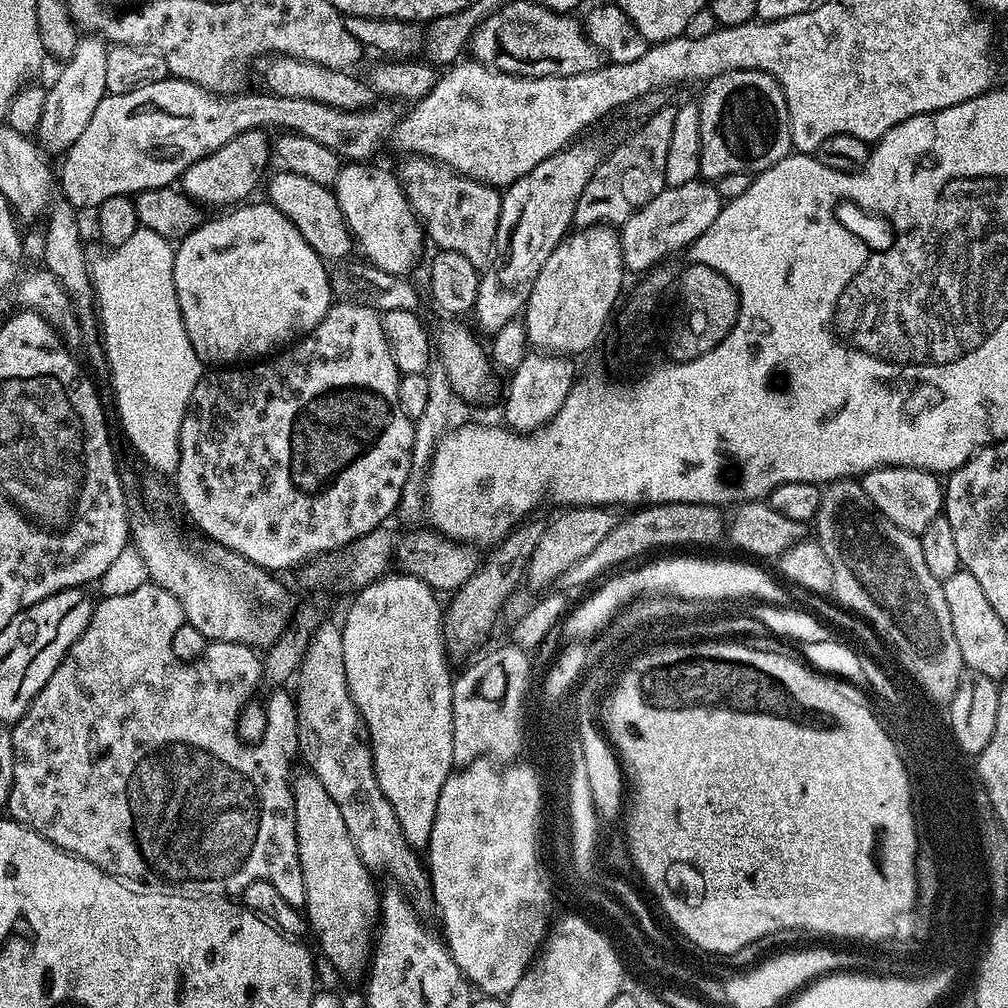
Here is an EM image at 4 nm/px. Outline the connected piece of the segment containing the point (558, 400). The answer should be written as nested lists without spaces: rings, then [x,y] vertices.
[[[539,350],[529,351],[520,365],[510,374],[512,382],[504,398],[504,420],[511,431],[517,434],[531,434],[549,424],[558,414],[562,402],[570,394],[578,379],[573,361],[563,354],[549,354]]]

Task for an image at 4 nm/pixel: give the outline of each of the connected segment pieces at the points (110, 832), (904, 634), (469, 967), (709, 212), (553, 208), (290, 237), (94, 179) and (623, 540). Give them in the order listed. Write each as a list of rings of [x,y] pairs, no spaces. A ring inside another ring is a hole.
[[[147,583],[139,586],[138,590],[131,591],[130,594],[123,594],[122,597],[104,596],[103,599],[95,605],[92,612],[92,618],[86,630],[78,638],[78,642],[74,642],[70,646],[70,650],[62,658],[62,662],[58,666],[58,670],[54,670],[54,674],[50,674],[50,682],[46,682],[46,686],[42,686],[42,690],[32,699],[30,706],[26,710],[26,714],[22,719],[17,720],[11,725],[12,733],[12,749],[14,750],[14,778],[12,779],[12,789],[10,790],[10,798],[8,799],[7,815],[25,824],[27,828],[32,828],[42,838],[46,838],[54,846],[58,846],[63,852],[70,852],[73,856],[80,856],[86,862],[90,862],[94,866],[98,866],[104,872],[108,872],[111,876],[117,877],[125,882],[136,882],[132,880],[145,880],[145,885],[152,886],[157,880],[157,885],[164,886],[168,884],[177,884],[177,889],[187,890],[192,894],[211,894],[216,898],[224,898],[229,894],[239,894],[244,891],[246,886],[250,886],[250,882],[258,882],[265,880],[270,882],[270,886],[278,889],[278,894],[282,894],[282,898],[286,898],[286,902],[290,902],[290,906],[303,909],[306,902],[306,886],[302,882],[302,870],[300,869],[300,859],[298,858],[298,838],[296,837],[296,807],[294,806],[294,798],[292,797],[292,759],[297,759],[298,749],[300,747],[300,734],[298,731],[298,721],[296,718],[296,701],[291,695],[288,696],[284,690],[276,690],[272,697],[266,701],[266,709],[268,721],[266,722],[265,736],[262,746],[257,744],[245,743],[243,738],[237,732],[236,723],[233,722],[232,716],[236,714],[236,704],[240,704],[240,700],[244,700],[244,696],[251,699],[248,694],[248,688],[240,688],[240,684],[196,684],[196,680],[200,680],[200,676],[196,676],[196,668],[180,668],[180,659],[174,654],[174,646],[172,645],[172,634],[178,630],[178,626],[185,623],[184,611],[178,602],[178,598],[174,598],[174,594],[170,594],[170,590],[162,590],[162,586],[154,583]]]
[[[849,478],[834,480],[821,491],[818,514],[814,521],[814,536],[822,550],[826,550],[830,566],[834,566],[831,595],[836,596],[842,606],[840,608],[856,613],[868,620],[874,630],[884,633],[891,655],[904,660],[904,665],[908,665],[932,696],[948,700],[956,688],[957,672],[964,666],[964,659],[958,638],[954,635],[954,622],[950,622],[944,585],[941,580],[934,578],[934,574],[930,574],[926,558],[922,555],[919,535],[902,530],[902,526],[894,526],[894,522],[877,512],[874,502],[866,498],[866,490],[862,490],[859,479]]]
[[[491,758],[476,760],[472,764],[463,765],[459,770],[453,771],[446,778],[442,786],[442,794],[438,794],[438,810],[434,818],[434,830],[430,832],[428,847],[426,849],[426,867],[432,882],[432,898],[436,910],[440,910],[440,920],[444,923],[443,937],[448,945],[448,953],[454,958],[454,962],[460,968],[460,972],[468,979],[473,989],[479,990],[484,996],[497,998],[507,997],[508,993],[518,986],[522,974],[536,959],[549,931],[550,919],[548,915],[554,909],[554,903],[549,895],[545,895],[545,883],[538,874],[541,864],[542,846],[540,846],[540,822],[542,826],[542,814],[540,818],[540,796],[542,800],[542,776],[535,767],[521,762],[508,762],[501,766]]]
[[[703,178],[685,182],[673,188],[665,186],[646,206],[642,206],[619,229],[624,267],[629,273],[647,273],[667,258],[668,252],[687,249],[706,230],[710,230],[714,218],[718,218],[725,200],[721,198],[715,183]]]
[[[573,143],[538,162],[534,170],[522,174],[522,178],[503,189],[496,250],[492,254],[492,263],[483,269],[480,277],[474,309],[475,327],[481,333],[495,334],[506,326],[506,322],[517,319],[523,313],[530,290],[534,290],[534,282],[538,282],[538,273],[542,266],[546,266],[546,258],[550,258],[560,241],[569,235],[578,198],[582,198],[586,182],[590,182],[602,159],[598,145],[580,143]]]
[[[244,202],[223,214],[216,214],[213,218],[205,219],[203,224],[192,231],[183,240],[175,245],[174,251],[174,290],[178,294],[178,306],[182,310],[182,318],[186,326],[186,334],[190,334],[190,346],[194,346],[194,354],[198,354],[200,363],[205,366],[240,366],[245,362],[256,362],[261,358],[268,358],[277,350],[297,341],[301,336],[305,336],[326,314],[331,310],[334,303],[334,293],[332,291],[332,277],[330,275],[329,265],[321,258],[318,253],[302,238],[290,222],[274,205],[261,202],[261,204],[252,204],[253,202]]]
[[[169,78],[150,82],[150,86],[138,86],[138,90],[130,90],[130,94],[104,96],[102,102],[98,102],[98,110],[94,110],[94,118],[90,118],[86,130],[82,130],[78,137],[78,142],[74,142],[74,146],[63,153],[64,165],[60,168],[60,174],[58,170],[58,188],[59,191],[60,188],[64,191],[63,199],[73,209],[95,210],[106,198],[132,196],[138,192],[175,185],[186,169],[194,166],[194,162],[214,154],[214,150],[226,146],[230,138],[238,138],[238,134],[255,128],[284,128],[280,130],[314,138],[314,142],[322,142],[322,146],[326,146],[345,161],[368,162],[386,144],[402,117],[388,102],[377,102],[371,108],[357,108],[355,112],[347,112],[341,108],[326,106],[322,102],[314,102],[310,98],[282,98],[260,92],[248,92],[245,96],[217,94],[206,92],[189,80]]]
[[[649,504],[647,506],[637,507],[630,516],[624,517],[617,521],[614,530],[610,530],[610,534],[606,534],[606,538],[602,538],[602,542],[598,542],[598,546],[590,554],[586,554],[586,558],[582,558],[582,562],[574,562],[574,566],[570,566],[570,570],[566,570],[566,574],[562,574],[558,584],[561,589],[580,588],[583,584],[599,581],[605,574],[611,573],[613,570],[619,569],[621,566],[627,565],[627,560],[632,560],[635,556],[640,556],[643,552],[652,552],[655,548],[670,548],[672,550],[675,544],[716,544],[726,532],[726,520],[720,517],[721,509],[714,504]]]

